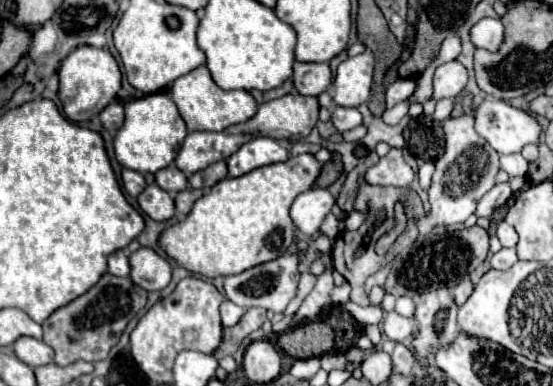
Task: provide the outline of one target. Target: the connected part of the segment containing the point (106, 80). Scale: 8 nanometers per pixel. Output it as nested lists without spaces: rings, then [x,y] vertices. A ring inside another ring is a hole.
[[[78,47],[72,51],[60,65],[60,89],[58,97],[62,101],[64,113],[70,121],[80,123],[88,121],[92,115],[98,115],[120,91],[122,87],[122,73],[108,49],[96,49],[96,47]]]

